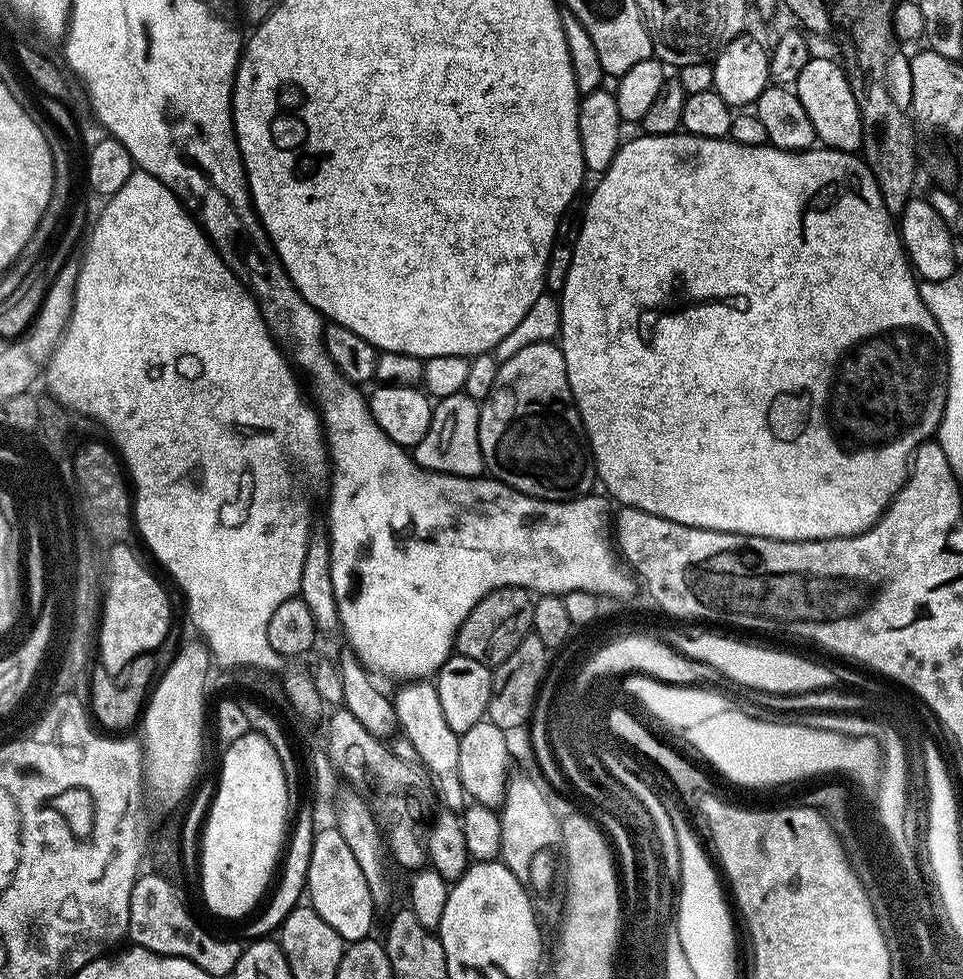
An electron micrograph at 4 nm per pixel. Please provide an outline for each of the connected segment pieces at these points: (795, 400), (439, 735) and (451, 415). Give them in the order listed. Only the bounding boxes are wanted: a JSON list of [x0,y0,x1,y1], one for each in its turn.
[[558,130,944,540],[394,678,466,810],[414,394,485,478]]

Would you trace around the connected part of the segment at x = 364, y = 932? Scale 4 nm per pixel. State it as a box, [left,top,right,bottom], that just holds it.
[306,826,372,941]

